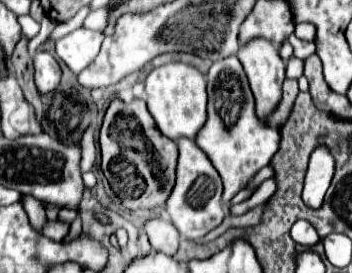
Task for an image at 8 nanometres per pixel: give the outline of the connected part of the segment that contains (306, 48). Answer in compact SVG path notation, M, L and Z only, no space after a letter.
M295 33L289 35L289 43L293 45L295 57L299 57L299 59L307 59L309 55L315 53L315 43L313 43L313 41L303 41L303 39L299 39Z

